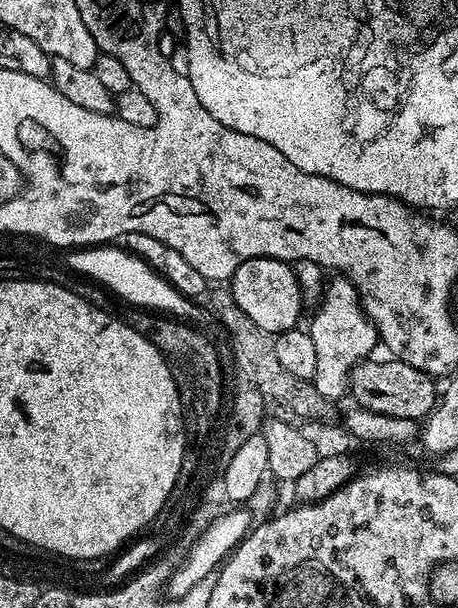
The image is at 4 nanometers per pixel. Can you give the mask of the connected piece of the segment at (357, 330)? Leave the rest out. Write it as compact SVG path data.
M335 275L326 282L322 298L318 302L317 310L311 317L309 332L313 339L313 348L317 354L317 371L315 372L315 386L321 395L328 397L333 403L338 397L348 392L351 383L351 371L356 365L368 360L371 353L380 344L379 332L374 323L367 320L363 311L363 304L359 302L359 292L346 276Z

